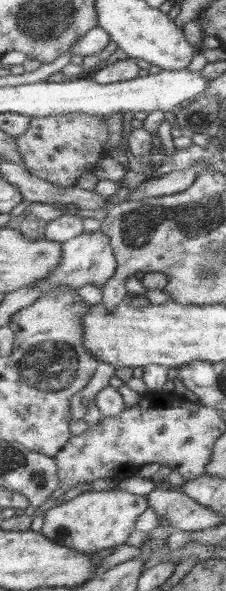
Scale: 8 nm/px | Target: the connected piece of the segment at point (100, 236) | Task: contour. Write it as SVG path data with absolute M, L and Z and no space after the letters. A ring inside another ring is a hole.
M84 231L81 235L66 241L63 244L63 260L59 262L59 267L51 272L51 275L31 284L32 289L38 291L49 291L58 286L75 286L83 287L83 285L104 285L113 277L117 269L117 258L115 257L113 247L111 245L111 237L103 231Z

